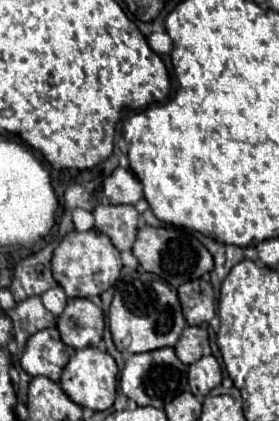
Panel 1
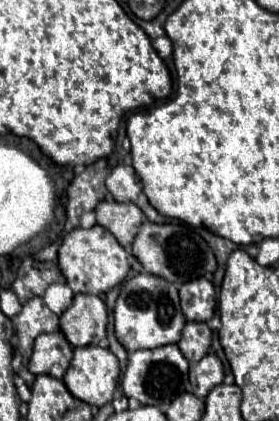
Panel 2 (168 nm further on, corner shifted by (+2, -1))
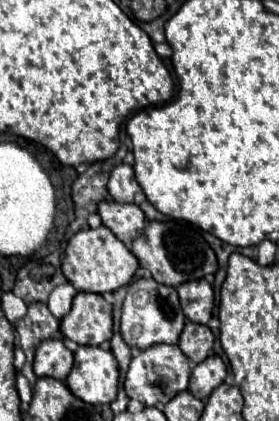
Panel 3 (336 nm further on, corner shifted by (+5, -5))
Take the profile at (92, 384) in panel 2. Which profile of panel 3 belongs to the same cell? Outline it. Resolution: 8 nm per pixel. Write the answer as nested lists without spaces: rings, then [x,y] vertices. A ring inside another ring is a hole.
[[[80,345],[74,353],[74,367],[66,379],[70,391],[90,405],[108,405],[118,395],[118,361],[110,351]]]

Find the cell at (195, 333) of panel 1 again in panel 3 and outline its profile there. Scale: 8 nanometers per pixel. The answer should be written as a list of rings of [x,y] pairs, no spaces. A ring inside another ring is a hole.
[[[186,321],[180,341],[178,341],[178,347],[184,351],[184,355],[192,363],[204,361],[212,349],[212,345],[214,345],[214,335],[206,325]]]

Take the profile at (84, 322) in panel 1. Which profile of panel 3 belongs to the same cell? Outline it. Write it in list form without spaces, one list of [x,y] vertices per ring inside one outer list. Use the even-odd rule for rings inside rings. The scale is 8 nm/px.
[[[78,293],[72,303],[72,311],[60,321],[60,331],[64,337],[76,341],[78,345],[100,345],[112,337],[112,305],[98,293]]]

